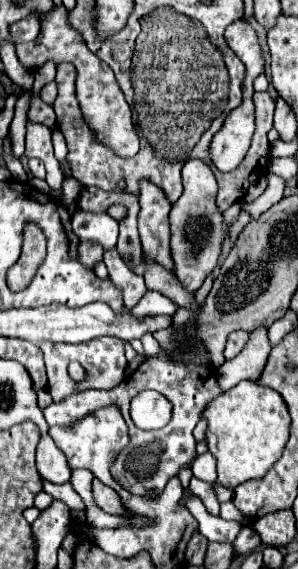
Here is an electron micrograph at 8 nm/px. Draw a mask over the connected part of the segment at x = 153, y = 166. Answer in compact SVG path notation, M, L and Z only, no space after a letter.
M62 62L58 66L58 74L56 74L58 98L54 102L54 110L56 110L56 116L58 116L58 128L62 130L62 134L66 138L66 144L68 144L68 150L70 150L68 160L70 160L72 174L84 186L98 186L106 192L116 190L120 178L124 178L126 180L124 192L130 192L130 194L140 194L140 182L148 180L148 182L156 184L166 194L166 198L174 204L182 194L182 182L180 182L182 162L180 160L164 160L164 158L154 156L152 146L144 138L140 138L140 152L134 158L120 158L120 156L114 156L112 152L108 152L108 148L100 148L100 144L96 144L92 140L92 132L82 120L82 112L80 112L79 102L76 100L75 81L76 70L74 65Z

